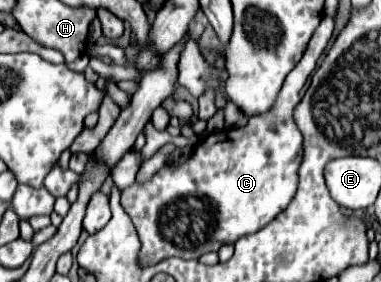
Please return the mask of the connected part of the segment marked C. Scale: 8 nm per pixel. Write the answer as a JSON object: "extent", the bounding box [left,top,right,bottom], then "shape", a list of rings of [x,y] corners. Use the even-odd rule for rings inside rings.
{"extent":[121,17,333,265],"shape":[[[323,17],[321,25],[317,27],[317,33],[313,33],[309,41],[305,57],[301,57],[297,67],[289,73],[275,99],[275,105],[267,113],[253,115],[249,123],[241,129],[223,129],[207,135],[195,145],[189,163],[181,167],[163,167],[145,185],[133,183],[121,193],[121,205],[131,217],[143,245],[141,247],[143,265],[159,263],[165,257],[199,259],[203,253],[219,251],[223,245],[235,243],[239,237],[255,233],[257,229],[265,227],[285,209],[285,205],[291,203],[293,195],[297,193],[297,185],[299,185],[297,171],[303,161],[303,133],[299,131],[293,119],[293,111],[301,101],[299,91],[305,85],[307,77],[313,73],[317,59],[327,47],[331,35],[333,35],[333,19]]]}

